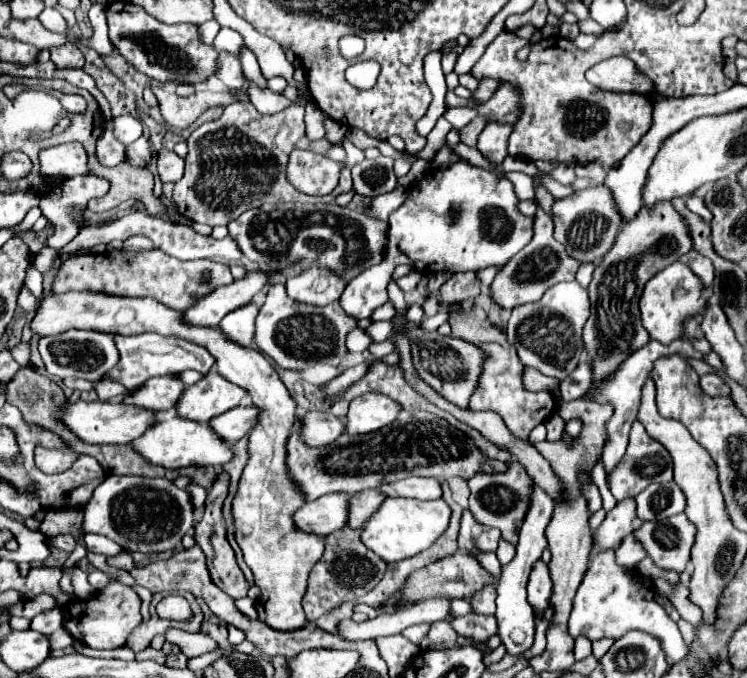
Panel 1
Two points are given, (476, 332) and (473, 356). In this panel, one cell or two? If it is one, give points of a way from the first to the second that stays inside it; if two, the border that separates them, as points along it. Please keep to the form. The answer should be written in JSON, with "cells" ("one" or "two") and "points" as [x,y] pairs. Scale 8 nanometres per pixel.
{"cells":"two","points":[[452,335],[456,338],[464,339],[467,343],[475,345],[475,347],[479,347],[479,349],[483,350],[485,356],[478,385],[471,396]]}

